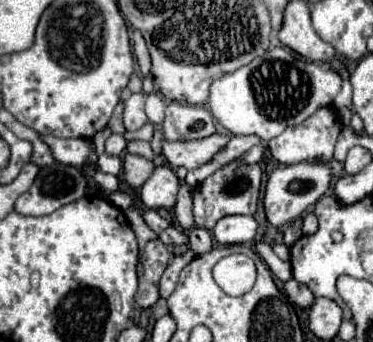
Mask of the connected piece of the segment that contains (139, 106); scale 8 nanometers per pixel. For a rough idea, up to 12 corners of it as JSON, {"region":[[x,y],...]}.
{"region":[[145,94],[125,102],[123,124],[129,132],[147,122]]}

